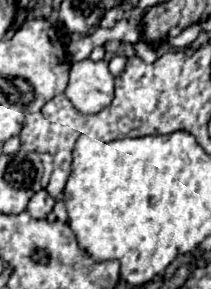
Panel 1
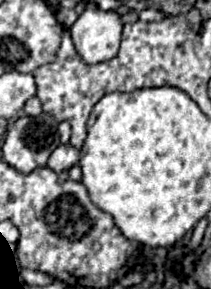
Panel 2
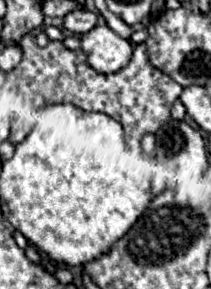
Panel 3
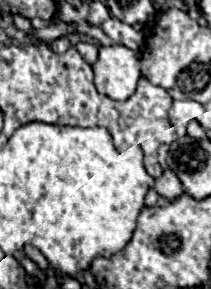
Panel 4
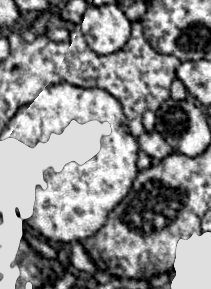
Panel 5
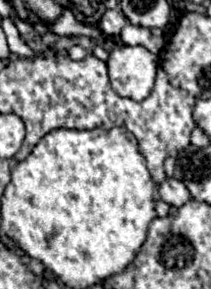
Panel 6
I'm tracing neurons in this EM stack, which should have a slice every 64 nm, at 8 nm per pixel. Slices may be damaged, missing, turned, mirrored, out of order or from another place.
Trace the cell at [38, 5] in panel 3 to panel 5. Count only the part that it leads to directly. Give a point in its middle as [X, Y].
[6, 14]

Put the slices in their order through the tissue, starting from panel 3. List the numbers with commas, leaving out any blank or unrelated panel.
3, 5, 2, 6, 4, 1

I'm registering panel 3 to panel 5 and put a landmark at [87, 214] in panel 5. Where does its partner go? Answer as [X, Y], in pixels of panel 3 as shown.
[96, 243]

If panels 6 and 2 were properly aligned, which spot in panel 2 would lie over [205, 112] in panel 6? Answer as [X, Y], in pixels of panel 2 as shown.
[24, 86]

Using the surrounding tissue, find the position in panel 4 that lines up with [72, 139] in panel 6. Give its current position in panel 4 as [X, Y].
[49, 132]

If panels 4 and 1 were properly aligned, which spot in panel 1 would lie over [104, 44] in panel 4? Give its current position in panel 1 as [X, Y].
[106, 54]

